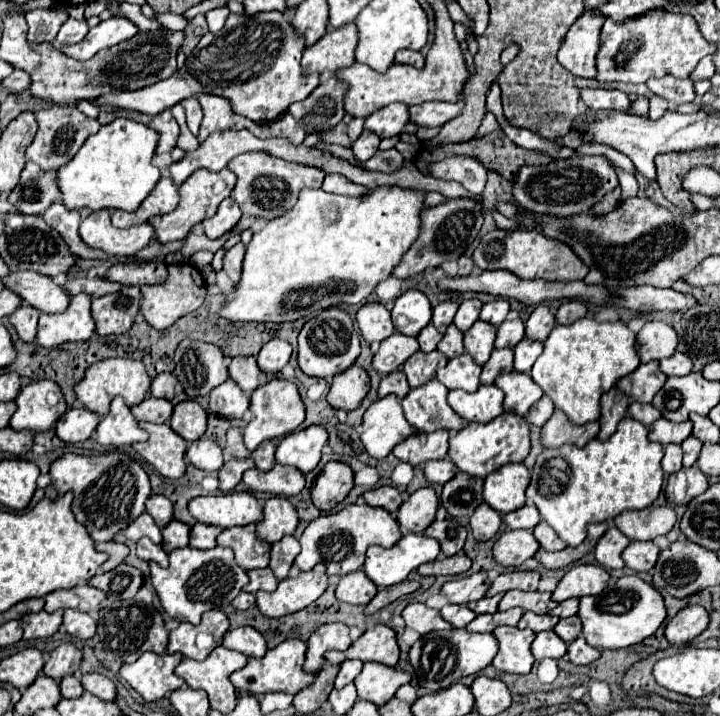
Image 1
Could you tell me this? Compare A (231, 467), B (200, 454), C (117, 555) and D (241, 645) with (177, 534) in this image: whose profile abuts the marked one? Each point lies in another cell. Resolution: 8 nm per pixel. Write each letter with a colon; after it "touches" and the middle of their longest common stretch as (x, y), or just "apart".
A: apart
B: apart
C: apart
D: apart

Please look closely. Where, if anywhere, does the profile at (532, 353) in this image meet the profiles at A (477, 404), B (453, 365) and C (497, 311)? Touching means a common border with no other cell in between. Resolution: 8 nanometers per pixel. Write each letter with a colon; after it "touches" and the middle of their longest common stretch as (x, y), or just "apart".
A: apart
B: apart
C: apart

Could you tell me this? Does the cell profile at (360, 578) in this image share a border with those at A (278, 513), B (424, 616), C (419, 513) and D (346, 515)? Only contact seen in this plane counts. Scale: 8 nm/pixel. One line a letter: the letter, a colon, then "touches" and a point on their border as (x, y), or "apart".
A: apart
B: apart
C: apart
D: touches (350, 572)

